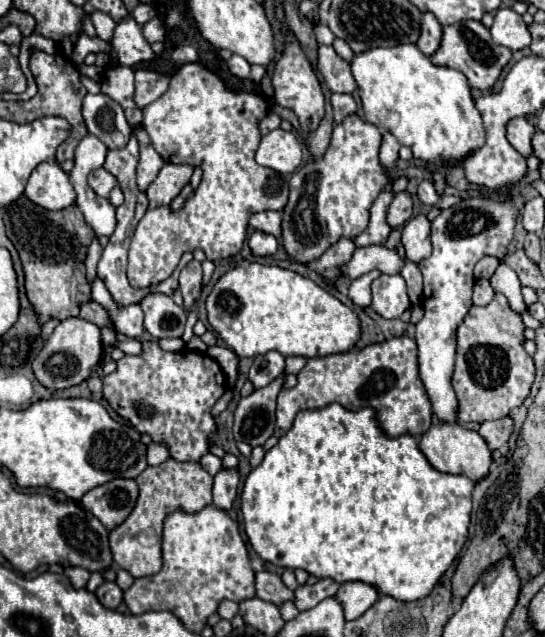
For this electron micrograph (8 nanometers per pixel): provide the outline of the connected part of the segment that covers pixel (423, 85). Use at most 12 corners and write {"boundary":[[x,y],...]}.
{"boundary":[[414,44],[354,56],[366,120],[428,164],[484,146],[464,74]]}

